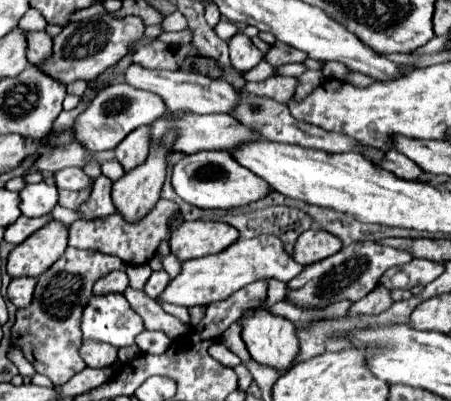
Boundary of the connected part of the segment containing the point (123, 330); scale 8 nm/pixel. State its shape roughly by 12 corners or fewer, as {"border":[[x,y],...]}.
{"border":[[92,296],[84,338],[132,346],[142,320],[124,296]]}

